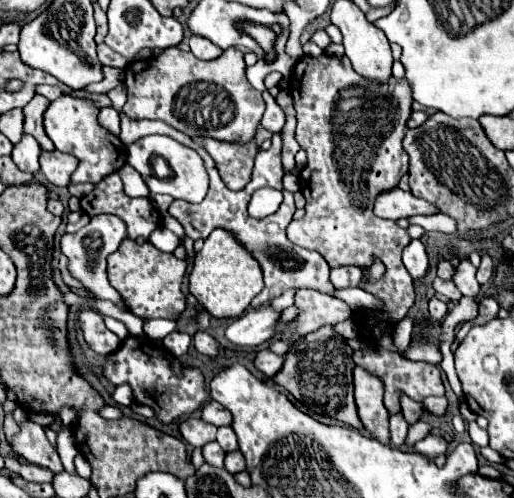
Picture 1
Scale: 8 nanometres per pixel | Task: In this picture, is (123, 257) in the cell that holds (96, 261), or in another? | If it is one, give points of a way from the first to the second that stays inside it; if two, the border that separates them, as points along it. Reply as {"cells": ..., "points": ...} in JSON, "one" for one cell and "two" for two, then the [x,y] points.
{"cells":"two","points":[[128,238],[123,239],[119,248],[109,255],[106,268],[111,285],[116,292],[121,294],[128,310]]}

